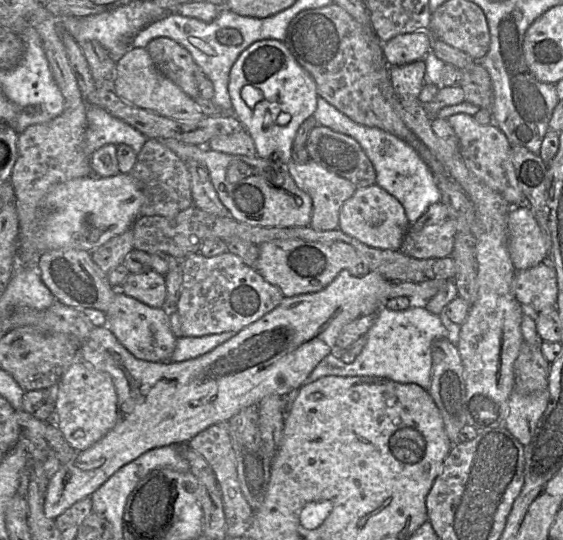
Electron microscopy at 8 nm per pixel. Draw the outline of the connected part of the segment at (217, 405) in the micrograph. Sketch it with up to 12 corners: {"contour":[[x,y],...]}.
{"contour":[[342,270],[199,357],[148,362],[107,326],[78,358],[117,421],[49,478],[55,520],[122,466],[292,397],[343,327],[447,282]]}

